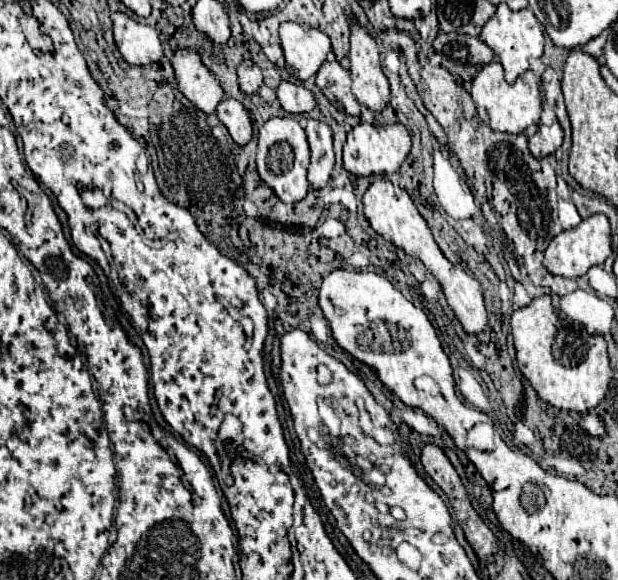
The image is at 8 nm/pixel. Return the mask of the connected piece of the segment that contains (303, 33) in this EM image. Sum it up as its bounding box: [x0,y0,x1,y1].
[279,22,331,82]

